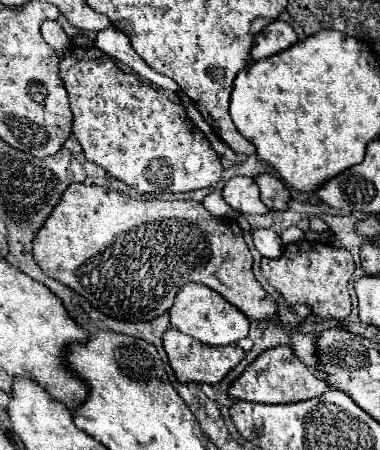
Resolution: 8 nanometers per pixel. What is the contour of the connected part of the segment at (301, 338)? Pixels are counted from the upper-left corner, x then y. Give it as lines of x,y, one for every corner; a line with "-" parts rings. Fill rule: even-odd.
296,334
294,336
294,354
310,368
316,368
316,358
314,358
314,346
316,346
316,336
312,334

